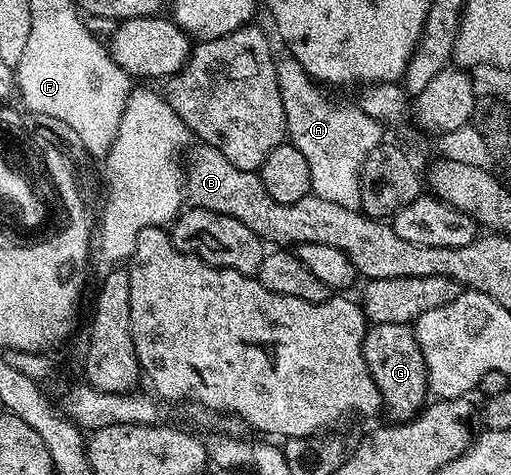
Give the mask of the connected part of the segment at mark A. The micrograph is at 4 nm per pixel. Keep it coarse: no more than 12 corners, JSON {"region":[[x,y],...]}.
{"region":[[278,63],[286,137],[311,194],[363,204],[363,165],[384,123]]}

